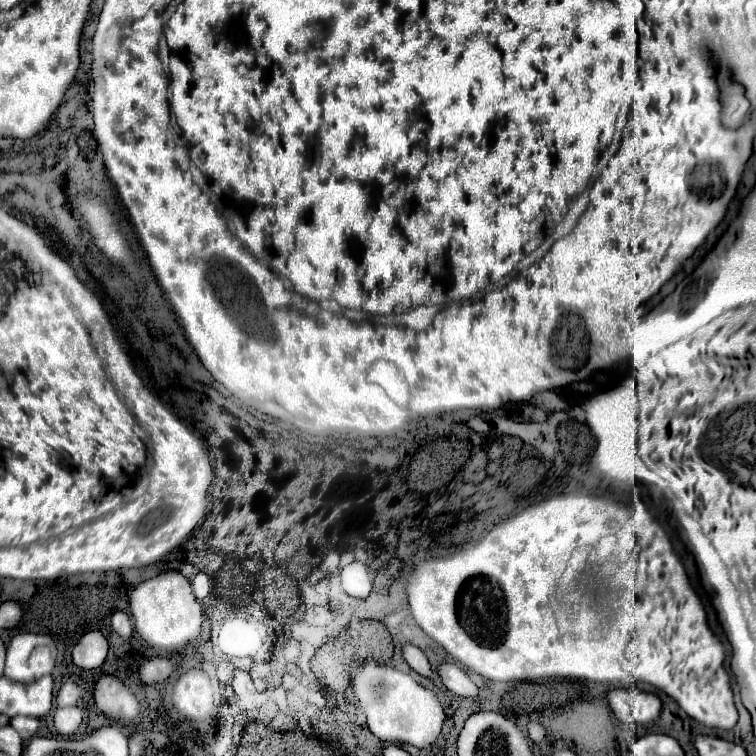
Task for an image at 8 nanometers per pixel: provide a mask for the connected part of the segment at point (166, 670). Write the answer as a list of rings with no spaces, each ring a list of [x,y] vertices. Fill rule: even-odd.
[[[156,656],[142,664],[140,678],[144,684],[158,684],[158,682],[166,682],[168,676],[172,674],[172,670],[174,670],[174,664],[170,658]]]

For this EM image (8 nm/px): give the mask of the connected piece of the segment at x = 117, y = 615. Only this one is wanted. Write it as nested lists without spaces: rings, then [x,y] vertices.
[[[114,612],[112,614],[112,628],[114,632],[118,632],[122,638],[130,638],[132,636],[132,620],[126,612]]]

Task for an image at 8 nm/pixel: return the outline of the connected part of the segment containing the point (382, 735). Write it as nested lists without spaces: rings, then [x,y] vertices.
[[[364,662],[354,670],[352,688],[360,708],[366,712],[368,728],[376,738],[426,748],[440,736],[446,718],[442,704],[432,690],[420,686],[410,674],[404,674],[392,666]]]

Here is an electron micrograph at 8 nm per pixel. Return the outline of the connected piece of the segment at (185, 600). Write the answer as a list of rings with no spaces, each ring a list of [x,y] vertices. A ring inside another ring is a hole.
[[[176,570],[136,584],[130,592],[130,612],[136,632],[158,652],[180,650],[188,640],[198,636],[202,624],[202,608],[192,594],[190,582]]]

